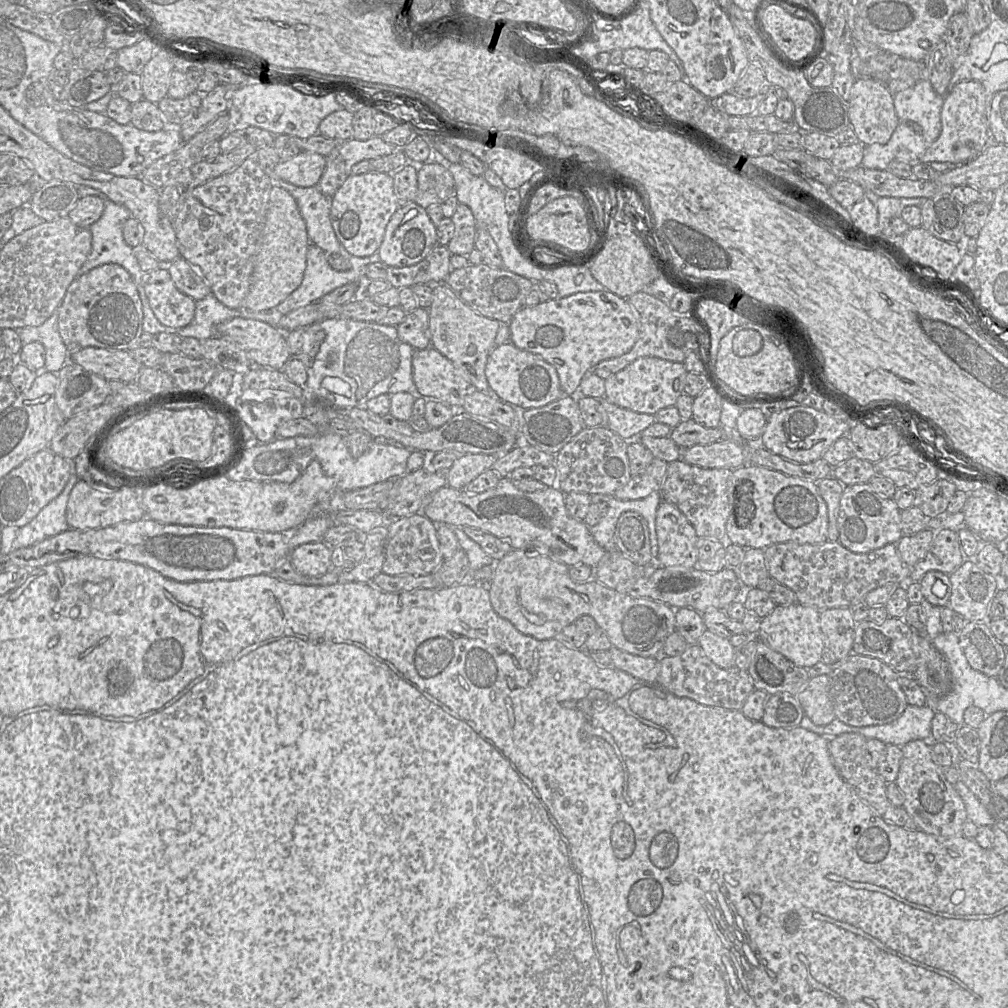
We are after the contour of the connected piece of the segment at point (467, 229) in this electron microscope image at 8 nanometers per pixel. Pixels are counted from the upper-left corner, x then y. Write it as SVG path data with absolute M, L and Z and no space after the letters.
M458 203L451 217L454 224L454 235L447 244L451 254L468 256L475 247L476 221L471 209Z

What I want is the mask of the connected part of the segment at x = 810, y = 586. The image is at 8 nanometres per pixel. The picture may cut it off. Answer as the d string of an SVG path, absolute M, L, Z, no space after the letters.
M827 540L821 544L783 542L766 547L764 552L770 577L793 590L798 603L814 607L818 611L852 607L863 601L868 592L887 584L907 585L912 568L901 560L897 551L897 543L889 543L866 553L855 553L844 547L839 541Z

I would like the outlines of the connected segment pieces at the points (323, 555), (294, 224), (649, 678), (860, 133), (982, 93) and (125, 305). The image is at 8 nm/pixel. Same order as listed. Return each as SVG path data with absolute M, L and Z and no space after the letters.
M324 541L304 543L289 554L294 568L307 577L320 577L332 569L332 547Z
M274 184L258 242L251 283L242 307L252 311L268 310L296 290L304 277L309 244L306 224L297 202L287 190Z
M613 645L609 652L613 660L613 667L627 672L641 681L657 683L660 673L659 657L635 655Z
M858 77L851 88L847 101L849 123L858 140L864 146L886 144L898 125L893 95L881 81L870 77Z
M969 80L957 83L952 89L947 89L941 110L941 133L939 137L920 156L920 162L950 162L960 165L976 157L990 142L987 123L987 94L984 86L977 80Z
M106 263L75 277L58 306L58 328L68 351L68 361L72 354L90 346L107 350L132 350L138 347L143 333L143 311L137 286L130 273L119 264Z

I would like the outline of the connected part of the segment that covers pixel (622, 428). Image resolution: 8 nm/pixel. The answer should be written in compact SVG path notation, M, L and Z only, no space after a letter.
M605 397L599 399L607 415L607 428L624 440L639 440L640 433L654 423L655 416L621 408Z

